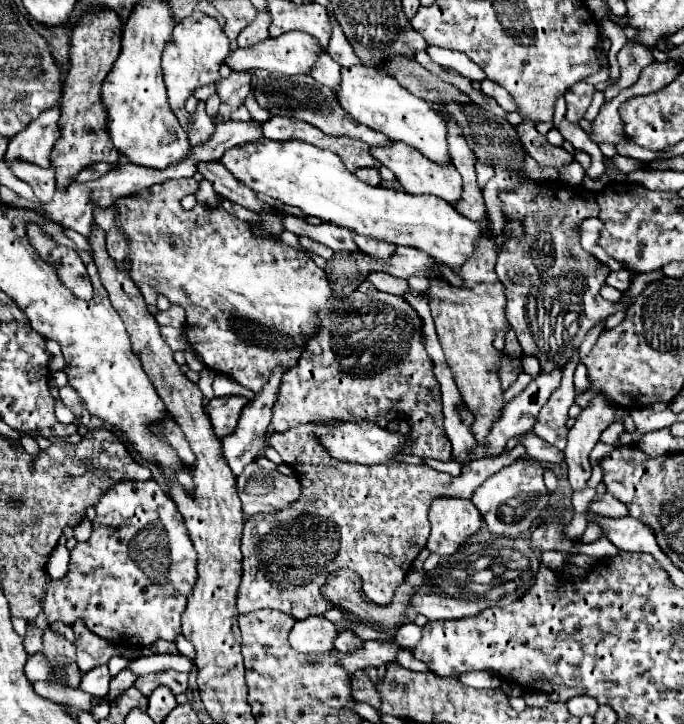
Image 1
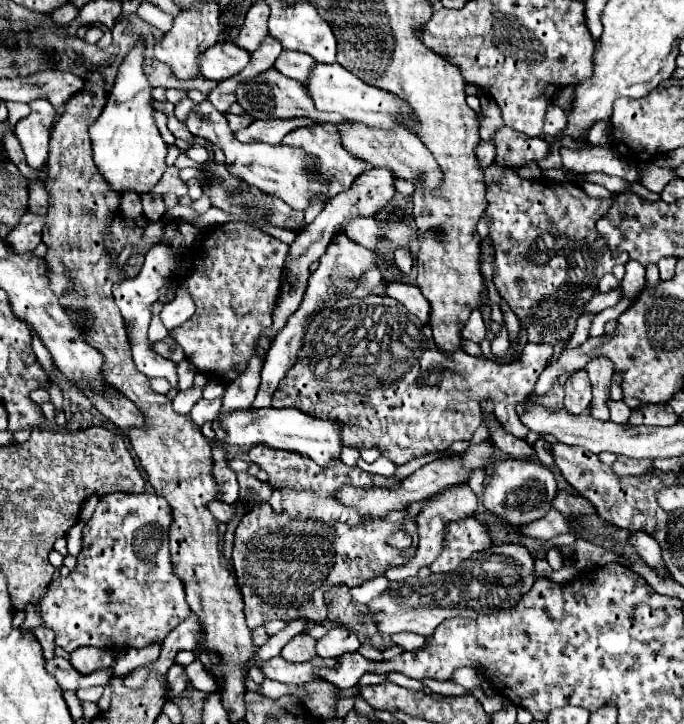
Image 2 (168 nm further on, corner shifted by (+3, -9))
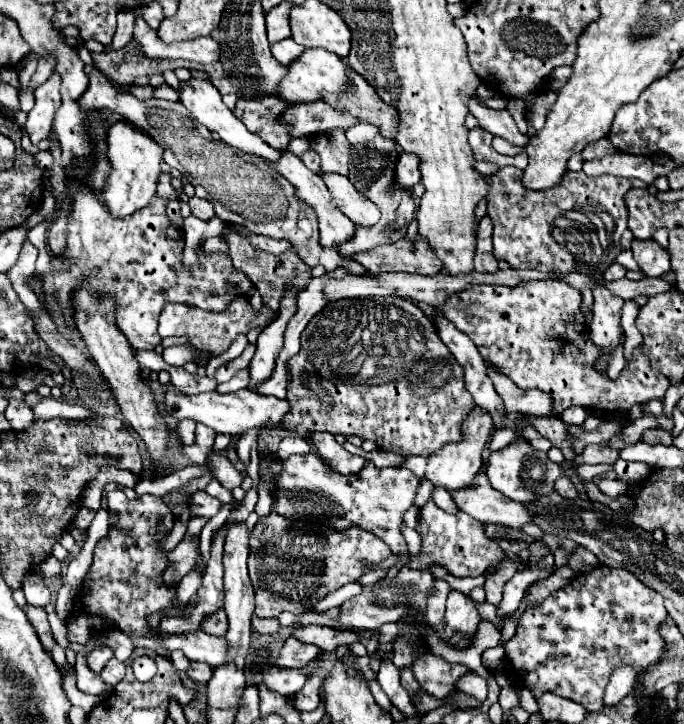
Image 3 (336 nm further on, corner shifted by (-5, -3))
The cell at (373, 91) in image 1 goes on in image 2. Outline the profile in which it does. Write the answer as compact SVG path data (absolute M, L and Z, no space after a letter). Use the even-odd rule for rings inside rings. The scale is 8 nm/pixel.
M316 63L316 69L312 71L312 79L308 79L306 85L310 97L314 99L314 105L318 111L330 111L330 113L340 113L344 119L354 121L354 123L364 123L374 129L390 131L396 125L408 127L408 121L416 121L414 109L400 97L396 97L390 91L376 89L362 79L354 77L350 71L346 71L342 65L332 63L332 65L320 65Z

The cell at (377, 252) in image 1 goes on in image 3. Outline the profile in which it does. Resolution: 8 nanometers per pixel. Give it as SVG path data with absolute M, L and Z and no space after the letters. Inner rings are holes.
M326 173L324 183L328 187L328 191L332 193L336 207L348 215L356 225L362 227L370 227L376 225L376 221L380 219L380 211L374 203L368 203L368 199L364 199L360 195L360 191L356 191L356 187L352 187L350 179L338 173Z

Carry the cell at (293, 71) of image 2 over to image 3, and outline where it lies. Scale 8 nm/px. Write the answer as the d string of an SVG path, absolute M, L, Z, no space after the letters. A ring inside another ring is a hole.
M282 39L278 43L270 43L270 51L272 51L274 59L278 59L278 63L288 65L288 63L292 63L292 59L296 59L296 55L300 55L304 51L304 47L300 47L292 39Z

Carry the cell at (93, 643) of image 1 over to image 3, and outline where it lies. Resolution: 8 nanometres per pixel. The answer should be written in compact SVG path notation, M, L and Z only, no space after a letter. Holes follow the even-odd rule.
M96 647L94 651L88 653L88 667L94 671L94 673L100 673L104 669L104 663L108 659L112 659L112 651L108 647Z

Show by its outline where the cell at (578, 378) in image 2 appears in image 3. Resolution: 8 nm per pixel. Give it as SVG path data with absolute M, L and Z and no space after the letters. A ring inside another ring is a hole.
M574 407L572 411L564 411L560 415L560 419L562 419L564 425L582 425L586 415L588 415L588 411L584 407Z

